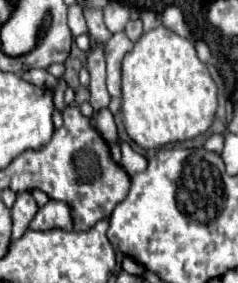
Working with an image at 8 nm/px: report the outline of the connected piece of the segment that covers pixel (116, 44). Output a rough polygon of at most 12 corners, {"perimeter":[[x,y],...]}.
{"perimeter":[[124,32],[104,44],[106,84],[120,96],[120,62],[134,48]]}

